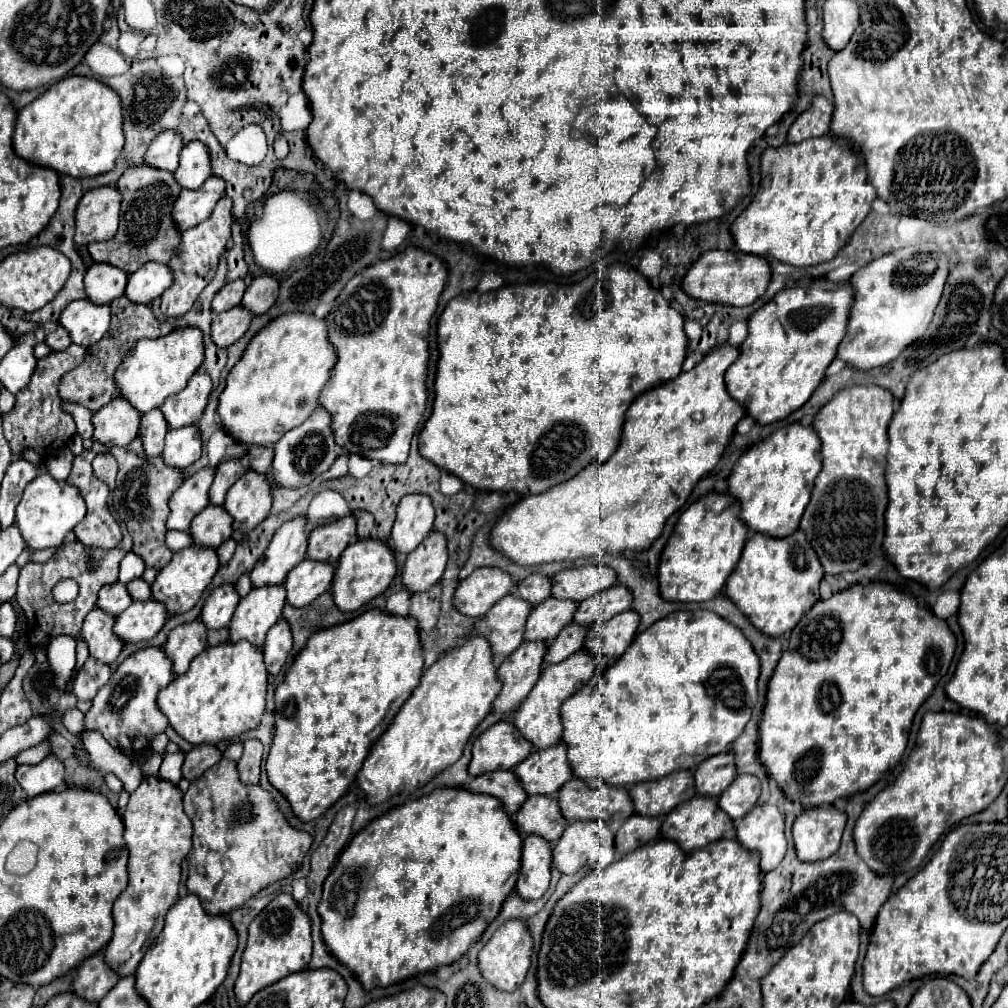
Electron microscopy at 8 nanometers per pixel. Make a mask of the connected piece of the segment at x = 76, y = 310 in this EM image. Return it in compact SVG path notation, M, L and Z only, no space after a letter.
M88 299L72 301L62 311L58 323L68 331L72 343L80 347L90 347L108 331L110 305L94 305Z

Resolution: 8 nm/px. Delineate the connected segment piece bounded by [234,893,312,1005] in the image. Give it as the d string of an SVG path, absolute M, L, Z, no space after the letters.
M282 893L272 899L260 915L248 927L248 943L242 953L240 975L234 983L234 995L244 1005L260 989L284 979L290 973L304 971L312 955L312 937L310 937L310 919L296 905L296 901Z

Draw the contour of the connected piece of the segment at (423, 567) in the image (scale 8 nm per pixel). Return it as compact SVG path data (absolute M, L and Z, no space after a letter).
M432 531L422 545L418 545L406 559L402 571L402 585L412 593L424 593L440 581L448 559L448 549L442 533Z

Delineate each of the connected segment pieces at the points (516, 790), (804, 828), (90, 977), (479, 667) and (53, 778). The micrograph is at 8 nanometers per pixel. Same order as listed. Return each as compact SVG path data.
M496 771L496 773L486 773L480 777L474 777L466 785L466 789L472 793L486 793L486 795L500 799L504 805L504 811L510 817L514 817L514 813L520 809L522 801L528 797L512 771Z
M816 807L800 813L792 825L792 839L800 861L822 861L840 847L846 813L836 807Z
M98 953L94 957L88 957L78 967L70 991L90 1003L96 1003L104 997L104 993L108 993L110 985L114 985L116 981L118 977L112 973L112 969L108 969L108 965L104 965L104 957L102 953Z
M484 637L466 639L460 647L426 669L418 687L400 707L384 735L376 739L356 775L356 787L364 793L366 803L376 807L398 793L412 793L456 763L462 757L470 733L490 713L498 693L500 681L496 677L490 645Z
M48 755L38 765L20 765L16 771L16 781L28 797L36 797L64 785L64 765L60 759Z

